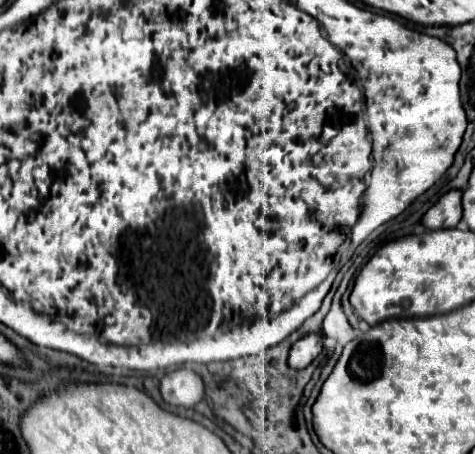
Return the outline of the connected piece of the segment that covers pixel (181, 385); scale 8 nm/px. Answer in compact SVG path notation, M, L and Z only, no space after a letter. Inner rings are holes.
M176 369L162 377L160 393L166 403L176 407L194 407L204 395L204 383L192 369Z

